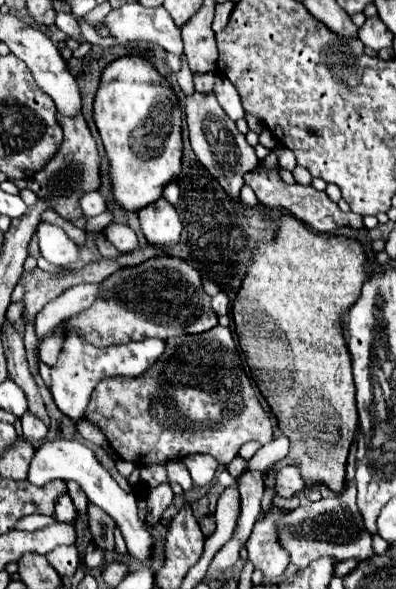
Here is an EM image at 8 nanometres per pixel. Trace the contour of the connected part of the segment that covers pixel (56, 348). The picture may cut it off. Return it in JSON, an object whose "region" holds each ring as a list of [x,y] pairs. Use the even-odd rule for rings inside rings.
{"region":[[[56,329],[56,331],[54,331],[50,337],[46,337],[46,339],[42,341],[42,347],[40,347],[40,361],[48,363],[50,367],[56,363],[58,353],[60,353],[60,349],[62,349],[64,333],[66,333],[66,331]]]}

